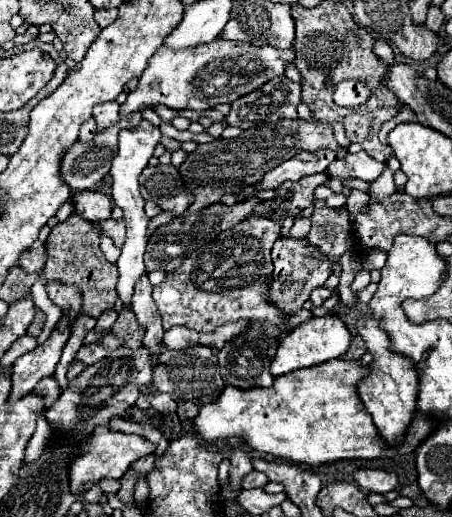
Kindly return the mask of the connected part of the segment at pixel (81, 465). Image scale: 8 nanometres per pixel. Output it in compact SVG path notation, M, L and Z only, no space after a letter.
M96 427L88 441L78 449L78 455L70 463L70 491L78 493L80 487L100 479L122 479L128 467L138 461L140 457L154 453L156 445L146 441L140 435L126 435L120 431L112 431L108 427Z

